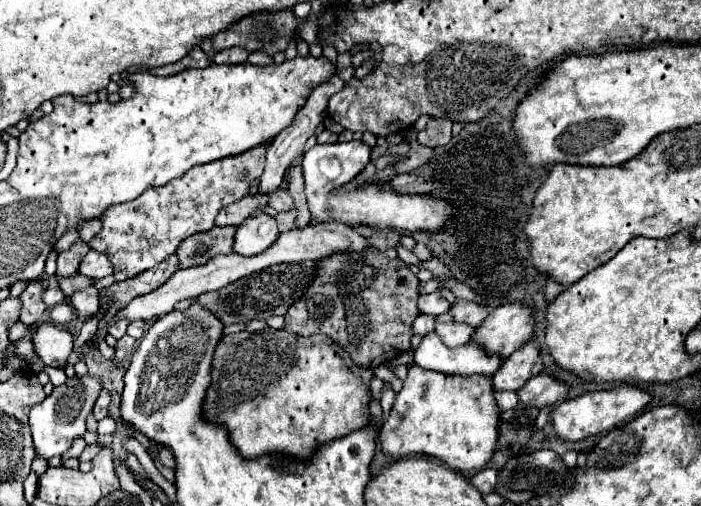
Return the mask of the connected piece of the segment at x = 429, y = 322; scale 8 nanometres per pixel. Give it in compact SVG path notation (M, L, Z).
M419 314L411 326L413 334L419 334L419 336L427 336L429 332L433 332L433 328L435 328L435 318L425 314Z

